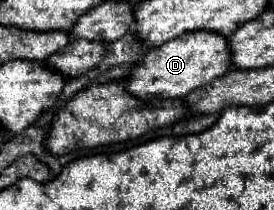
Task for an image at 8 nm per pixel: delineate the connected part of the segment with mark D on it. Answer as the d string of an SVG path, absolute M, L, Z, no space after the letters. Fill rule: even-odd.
M190 31L178 39L150 49L140 63L132 69L126 89L136 97L186 97L190 91L210 83L214 77L220 77L232 69L232 51L228 39L210 31Z

